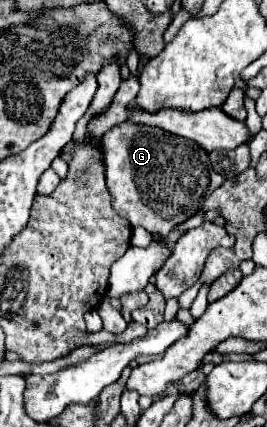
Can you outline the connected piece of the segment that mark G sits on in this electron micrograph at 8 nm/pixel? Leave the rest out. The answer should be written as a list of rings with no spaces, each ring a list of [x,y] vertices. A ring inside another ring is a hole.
[[[121,122],[119,126],[111,128],[109,132],[103,134],[103,156],[105,156],[105,168],[107,168],[107,186],[113,196],[113,208],[129,220],[131,226],[141,226],[149,232],[157,234],[167,234],[171,232],[177,224],[183,224],[189,220],[193,214],[199,212],[201,204],[209,198],[209,194],[223,184],[223,176],[211,170],[209,154],[195,144],[193,140],[175,136],[171,132],[165,132],[161,128],[153,126],[141,126],[133,122]]]

